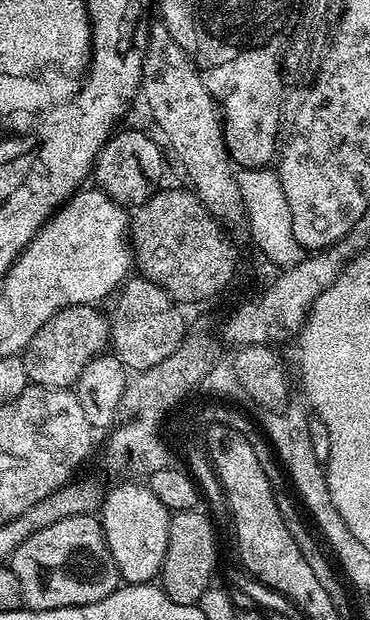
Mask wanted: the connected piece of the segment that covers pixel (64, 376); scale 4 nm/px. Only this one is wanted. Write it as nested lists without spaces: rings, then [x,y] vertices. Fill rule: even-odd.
[[[92,305],[67,307],[48,321],[28,342],[22,352],[24,368],[28,374],[29,384],[37,387],[71,388],[86,369],[86,365],[101,354],[99,339],[107,340],[110,335],[110,323],[96,312]]]

